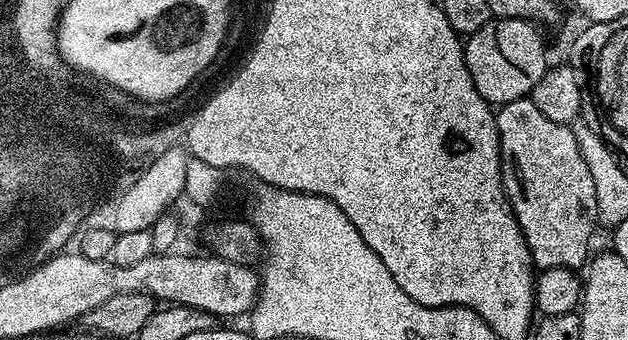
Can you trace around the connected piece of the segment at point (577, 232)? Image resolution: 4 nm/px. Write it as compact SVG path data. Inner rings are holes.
M529 99L498 106L495 122L503 190L527 241L534 268L582 270L589 260L587 248L599 216L593 175L589 175L571 126L553 123Z

